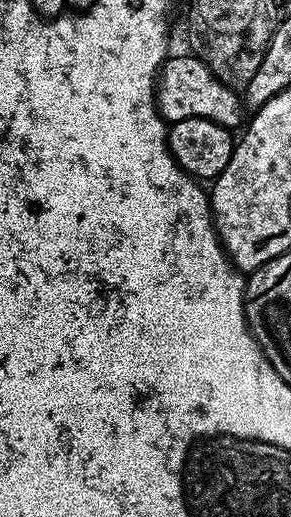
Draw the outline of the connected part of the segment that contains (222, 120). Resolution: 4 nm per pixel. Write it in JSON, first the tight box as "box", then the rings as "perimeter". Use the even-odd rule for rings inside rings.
{"box":[156,54,244,130],"perimeter":[[[193,54],[171,55],[167,59],[162,66],[162,71],[158,74],[156,99],[158,113],[170,124],[180,122],[184,118],[208,118],[231,130],[241,129],[244,124],[243,97],[235,89],[220,82],[220,78],[213,76],[206,63]]]}

